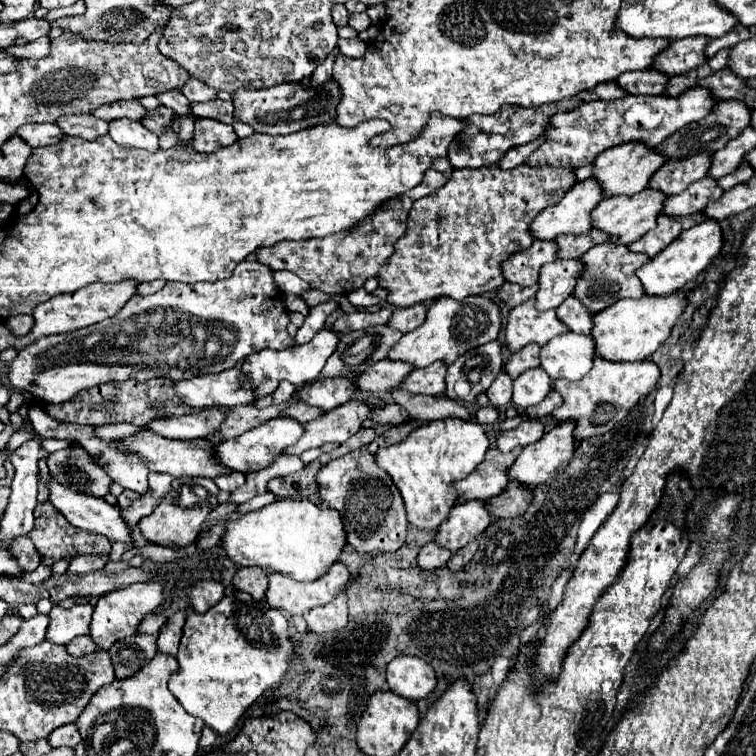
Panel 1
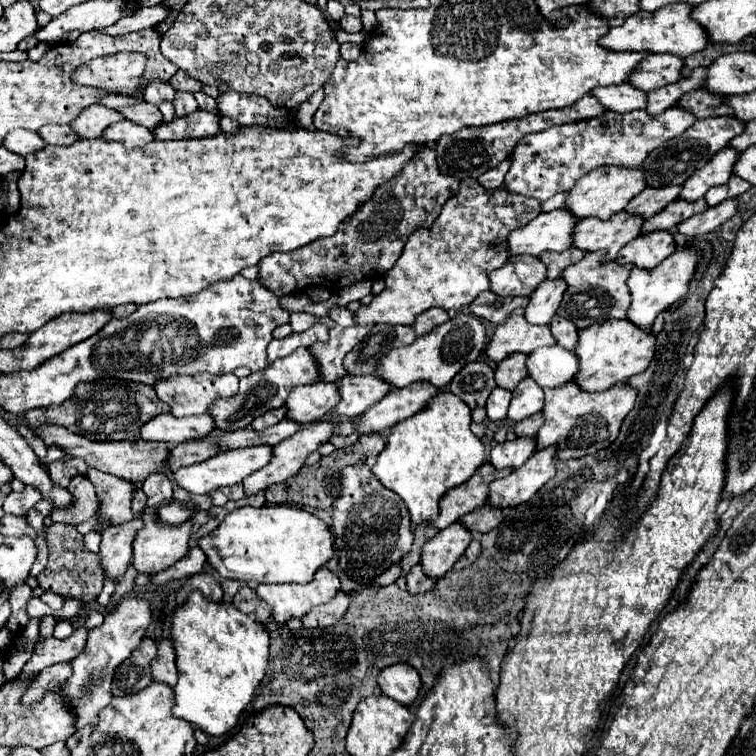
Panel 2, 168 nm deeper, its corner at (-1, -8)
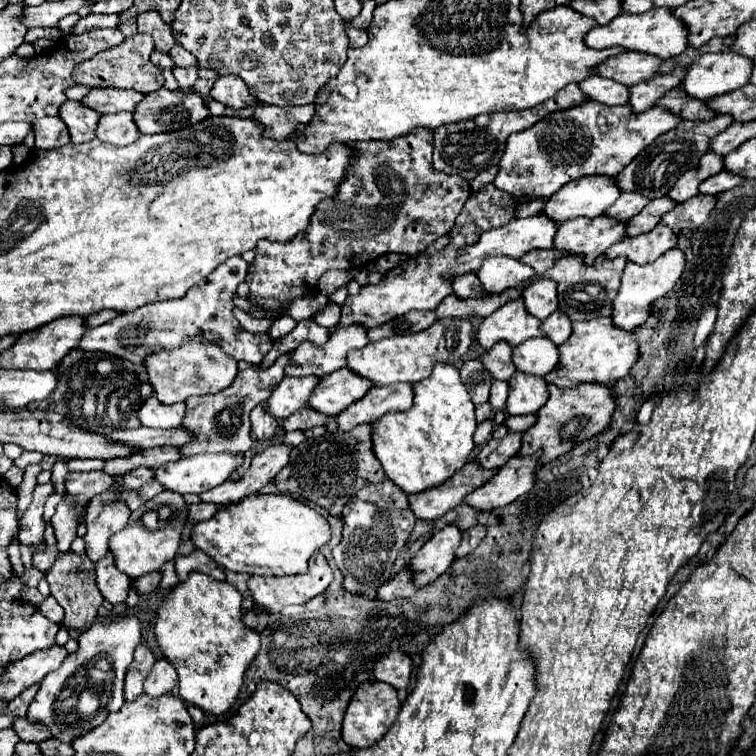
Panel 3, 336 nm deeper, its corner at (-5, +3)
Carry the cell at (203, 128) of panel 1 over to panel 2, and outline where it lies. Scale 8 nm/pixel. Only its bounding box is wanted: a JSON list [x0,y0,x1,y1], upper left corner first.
[155,111,221,141]

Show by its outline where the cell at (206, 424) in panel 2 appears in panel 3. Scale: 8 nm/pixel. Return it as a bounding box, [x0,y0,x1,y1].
[137,396,183,428]

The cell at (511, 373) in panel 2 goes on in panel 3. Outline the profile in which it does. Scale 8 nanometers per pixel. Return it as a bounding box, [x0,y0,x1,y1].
[481,342,515,380]

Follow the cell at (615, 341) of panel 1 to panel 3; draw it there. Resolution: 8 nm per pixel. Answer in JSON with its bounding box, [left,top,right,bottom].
[543,318,637,386]

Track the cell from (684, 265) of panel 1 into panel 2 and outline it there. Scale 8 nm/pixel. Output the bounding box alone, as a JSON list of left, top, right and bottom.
[627,245,703,327]

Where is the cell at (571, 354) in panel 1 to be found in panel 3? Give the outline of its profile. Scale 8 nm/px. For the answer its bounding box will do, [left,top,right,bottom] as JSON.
[511,336,557,376]

